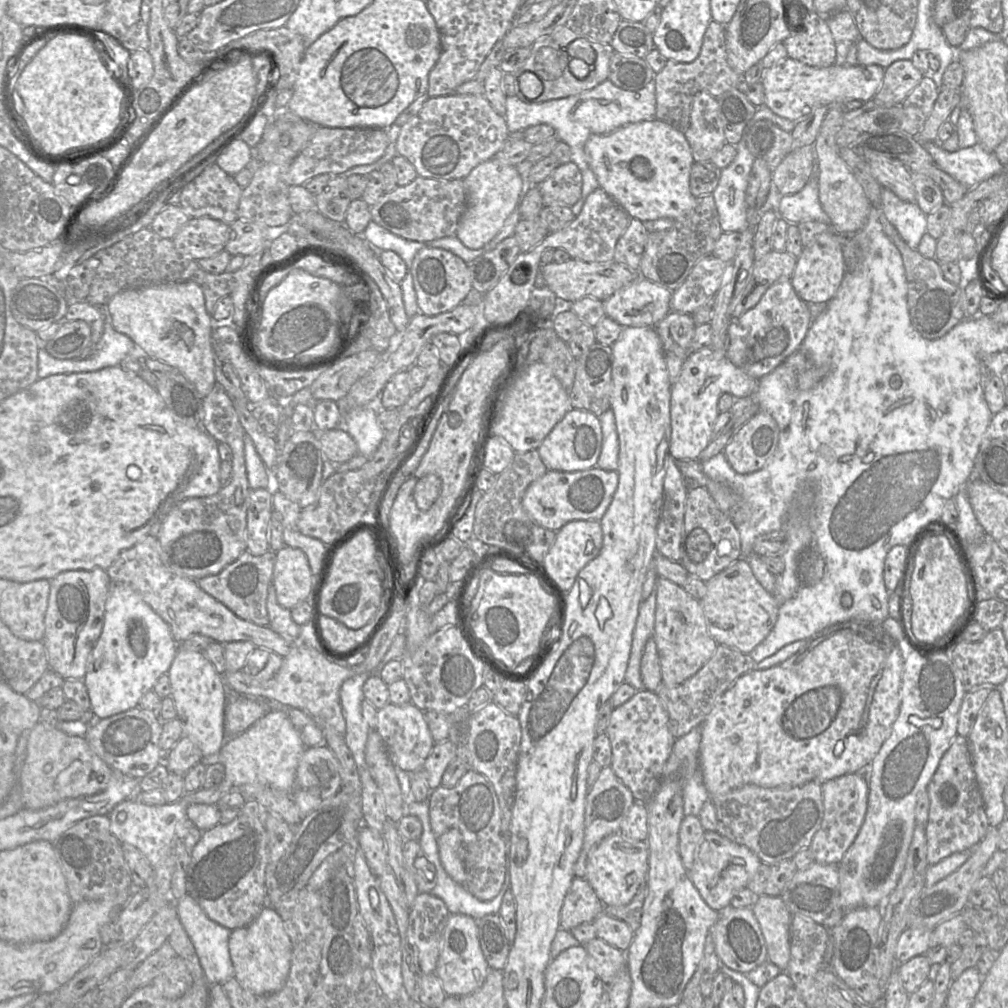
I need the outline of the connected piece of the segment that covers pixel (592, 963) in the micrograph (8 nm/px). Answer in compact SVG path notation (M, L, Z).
M600 938L581 943L588 955L588 965L597 976L609 985L627 968L627 953Z

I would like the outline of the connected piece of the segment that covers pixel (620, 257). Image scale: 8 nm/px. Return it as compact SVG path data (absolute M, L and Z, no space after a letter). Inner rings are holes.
M631 219L629 226L618 239L613 261L638 271L648 240L649 232L638 219Z

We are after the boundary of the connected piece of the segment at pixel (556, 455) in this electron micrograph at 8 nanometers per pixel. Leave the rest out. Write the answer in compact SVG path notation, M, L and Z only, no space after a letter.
M571 409L558 422L537 449L550 471L575 472L596 467L602 448L599 418L586 410Z

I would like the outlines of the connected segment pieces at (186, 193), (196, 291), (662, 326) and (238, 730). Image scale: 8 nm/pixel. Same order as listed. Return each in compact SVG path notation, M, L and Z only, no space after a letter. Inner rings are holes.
M213 163L183 187L179 205L189 218L212 218L231 225L238 219L241 193L234 176Z
M186 281L125 289L110 299L107 310L114 329L128 336L139 348L142 348L147 357L161 360L182 373L194 385L202 399L212 391L216 384L211 344L214 322L206 311L204 294L198 284Z
M671 311L654 326L664 353L672 353L682 360L692 353L691 342L695 328L690 314Z
M228 690L223 722L225 741L228 737L234 737L246 731L269 710L268 702L235 695Z

